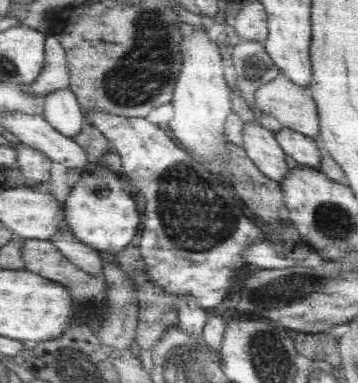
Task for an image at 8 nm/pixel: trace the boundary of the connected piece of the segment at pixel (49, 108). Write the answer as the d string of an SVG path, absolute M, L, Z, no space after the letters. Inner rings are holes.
M67 87L65 91L55 91L45 97L43 119L61 135L73 139L83 131L85 115L75 99L75 93Z

